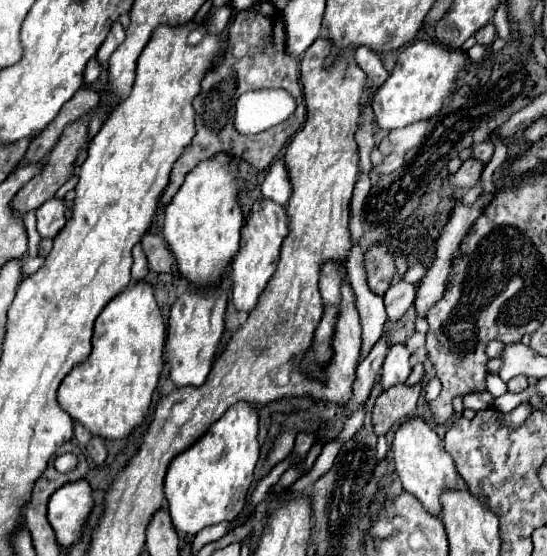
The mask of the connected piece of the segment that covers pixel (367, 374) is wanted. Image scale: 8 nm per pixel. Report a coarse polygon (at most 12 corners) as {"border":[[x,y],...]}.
{"border":[[384,334],[358,364],[348,410],[360,408],[380,374],[390,338]]}

